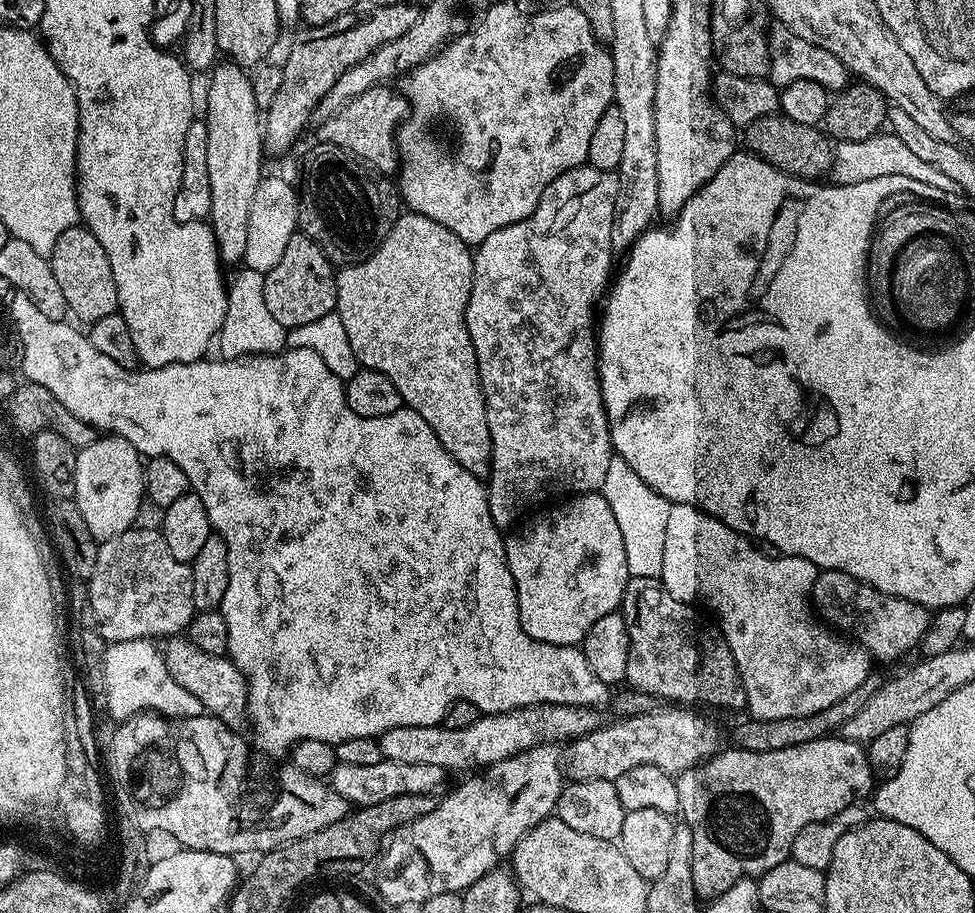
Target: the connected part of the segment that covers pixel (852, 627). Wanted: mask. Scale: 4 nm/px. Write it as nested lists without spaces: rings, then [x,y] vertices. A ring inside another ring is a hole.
[[[821,571],[812,587],[810,604],[825,625],[851,638],[873,661],[896,660],[906,655],[930,631],[929,609],[915,604],[913,600],[903,600],[880,592],[845,572]]]

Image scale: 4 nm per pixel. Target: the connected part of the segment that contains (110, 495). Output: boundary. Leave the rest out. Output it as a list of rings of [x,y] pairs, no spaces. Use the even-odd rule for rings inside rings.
[[[104,434],[85,443],[76,453],[74,470],[74,499],[86,522],[86,530],[103,542],[122,534],[137,523],[140,503],[145,503],[144,464],[130,441],[115,434]]]

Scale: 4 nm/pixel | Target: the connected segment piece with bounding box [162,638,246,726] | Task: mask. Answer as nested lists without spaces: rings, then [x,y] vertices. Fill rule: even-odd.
[[[172,638],[167,641],[168,649],[163,649],[162,659],[165,670],[182,690],[190,690],[198,702],[223,724],[236,726],[246,716],[246,681],[236,665],[227,655],[211,656],[198,650],[187,638]]]

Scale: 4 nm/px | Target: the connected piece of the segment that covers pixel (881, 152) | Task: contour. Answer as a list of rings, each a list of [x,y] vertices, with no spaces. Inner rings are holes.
[[[879,132],[863,141],[839,141],[833,149],[834,163],[830,168],[836,184],[866,182],[883,176],[914,178],[914,182],[926,182],[926,186],[938,186],[938,190],[953,191],[954,185],[946,174],[941,174],[930,162],[918,158],[907,145],[893,132]]]

